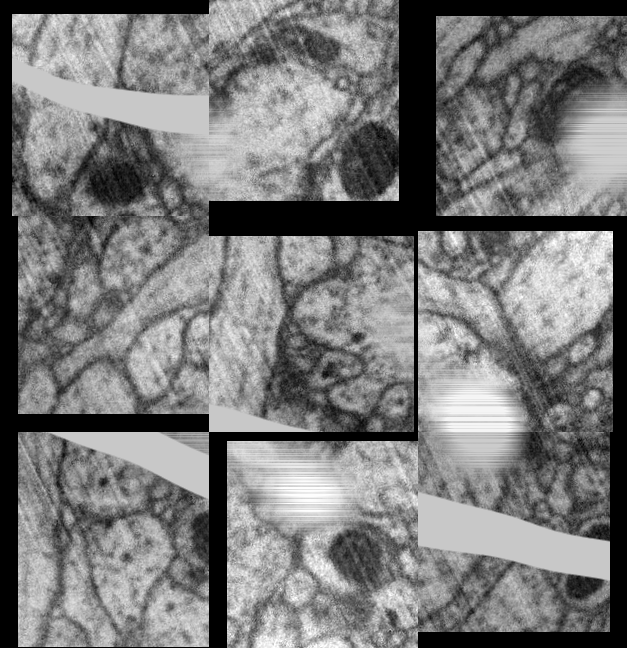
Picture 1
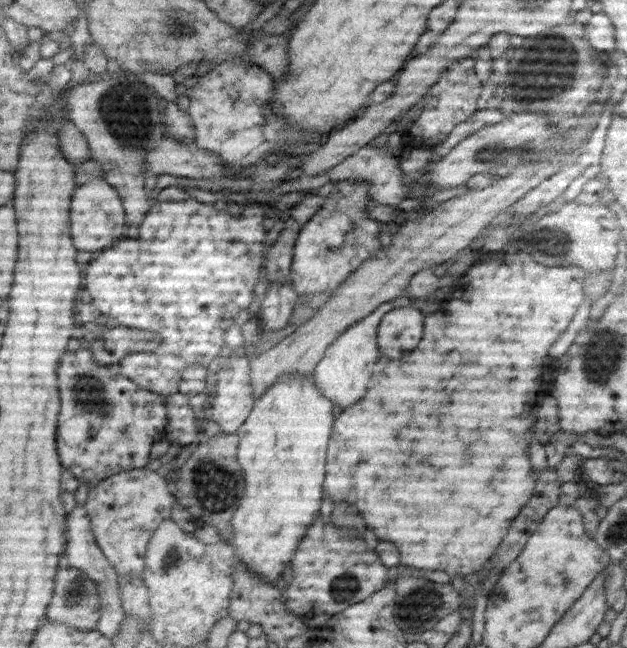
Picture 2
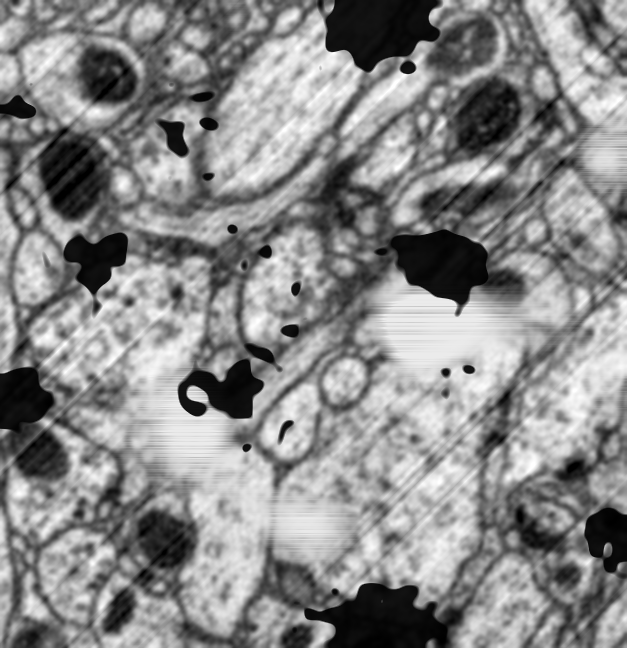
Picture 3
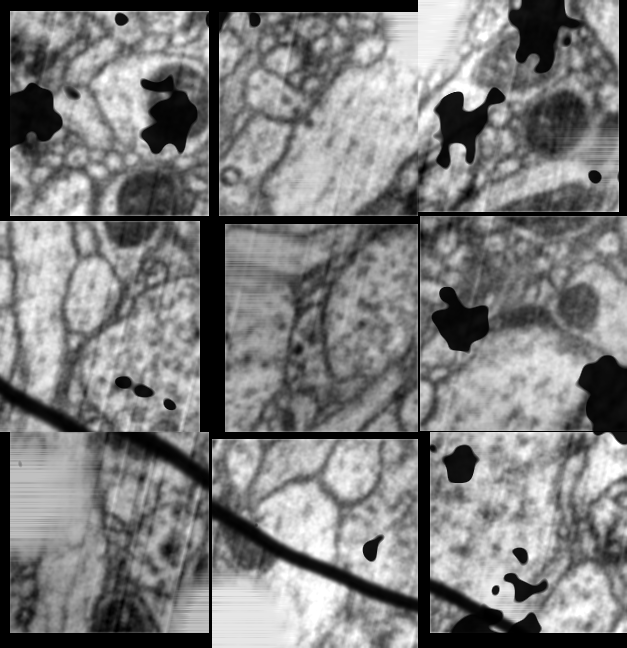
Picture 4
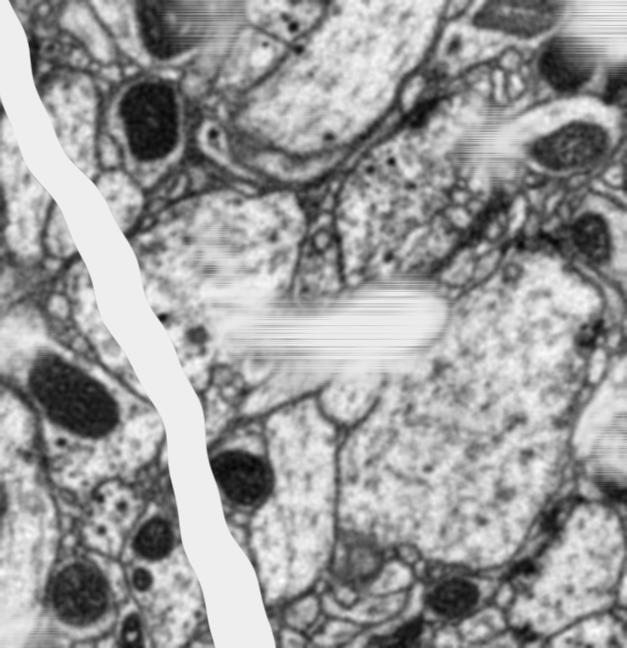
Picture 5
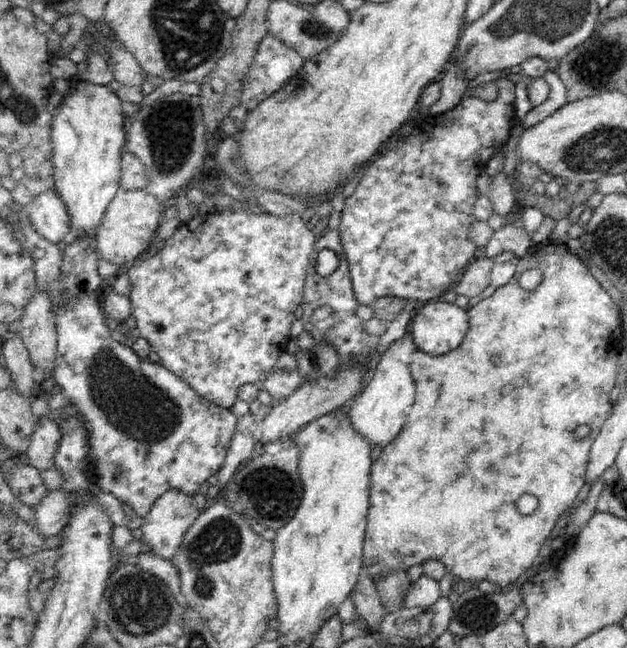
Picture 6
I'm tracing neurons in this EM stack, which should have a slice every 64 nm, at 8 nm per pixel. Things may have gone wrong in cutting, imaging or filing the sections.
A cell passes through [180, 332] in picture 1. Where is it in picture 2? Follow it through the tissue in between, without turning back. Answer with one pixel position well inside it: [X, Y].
[348, 367]

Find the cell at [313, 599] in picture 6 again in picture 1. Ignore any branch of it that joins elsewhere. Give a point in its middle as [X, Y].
[77, 69]

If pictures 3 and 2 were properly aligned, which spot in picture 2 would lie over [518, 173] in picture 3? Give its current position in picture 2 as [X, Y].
[577, 127]

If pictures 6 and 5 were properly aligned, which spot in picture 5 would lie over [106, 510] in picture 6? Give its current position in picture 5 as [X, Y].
[50, 501]

